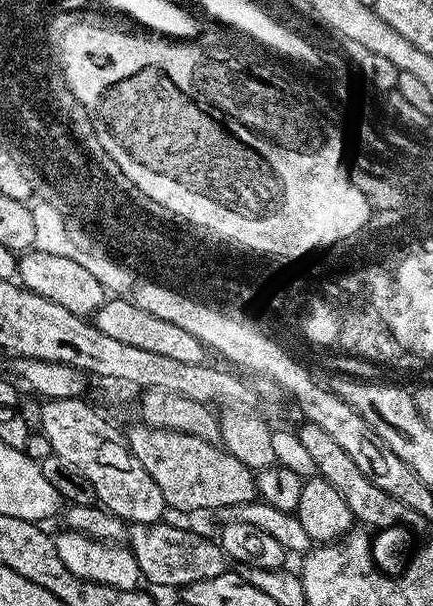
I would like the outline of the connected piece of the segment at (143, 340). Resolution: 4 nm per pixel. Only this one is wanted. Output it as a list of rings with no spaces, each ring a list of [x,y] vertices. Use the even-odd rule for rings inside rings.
[[[111,296],[103,301],[101,308],[93,316],[93,324],[105,332],[112,340],[121,344],[130,344],[133,348],[141,348],[145,352],[153,352],[166,358],[177,360],[181,364],[201,364],[207,362],[208,347],[197,340],[185,328],[177,324],[169,324],[157,316],[149,316],[145,308],[137,308],[137,304],[127,296]]]

